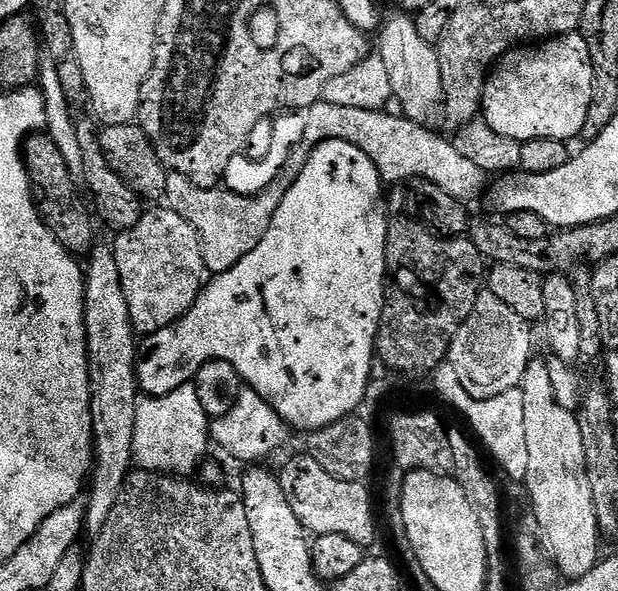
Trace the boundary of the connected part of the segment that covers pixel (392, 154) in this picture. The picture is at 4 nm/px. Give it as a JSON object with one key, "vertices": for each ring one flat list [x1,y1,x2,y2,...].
{"vertices":[[319,100,315,106,305,111,303,138,287,156,275,179,258,194,240,195,225,188,203,188,192,184,184,176,170,172,166,175,165,205,184,216,188,224,192,224,202,245,207,271,216,275,228,272,228,268,244,260,244,256,248,256,248,252,252,252,252,248,256,248,256,244,264,240,264,232,268,232,268,224,272,224,276,208,280,208,288,188,292,188,292,184,300,176,308,156,319,144,331,142,333,138,356,144,356,148,363,150,372,164,376,164,383,183,406,184,412,178,432,180,432,184,440,184,440,188,444,188,448,196,456,196,456,200,467,204,473,204,477,198,479,201,485,195,488,187,486,170,479,168,473,160,467,160,462,153,456,152,449,137,441,138,429,130,429,125,390,113,344,108,344,104,328,104]]}

